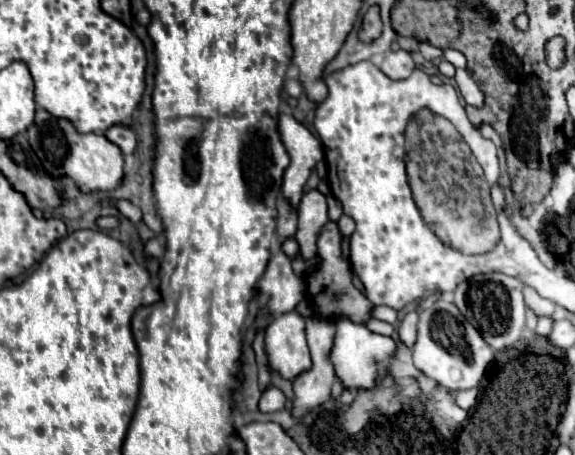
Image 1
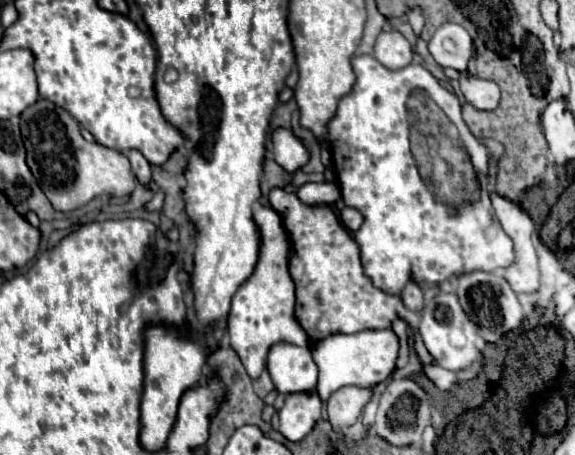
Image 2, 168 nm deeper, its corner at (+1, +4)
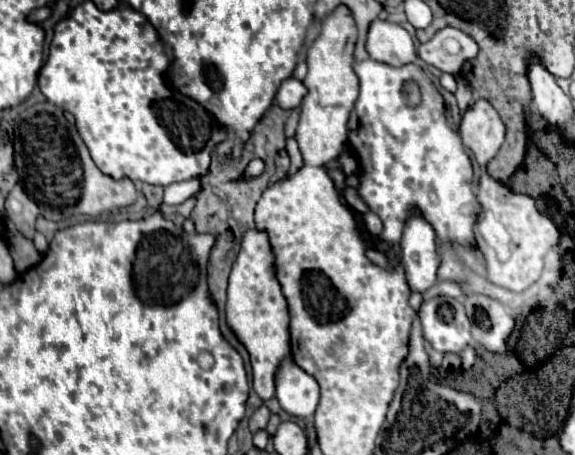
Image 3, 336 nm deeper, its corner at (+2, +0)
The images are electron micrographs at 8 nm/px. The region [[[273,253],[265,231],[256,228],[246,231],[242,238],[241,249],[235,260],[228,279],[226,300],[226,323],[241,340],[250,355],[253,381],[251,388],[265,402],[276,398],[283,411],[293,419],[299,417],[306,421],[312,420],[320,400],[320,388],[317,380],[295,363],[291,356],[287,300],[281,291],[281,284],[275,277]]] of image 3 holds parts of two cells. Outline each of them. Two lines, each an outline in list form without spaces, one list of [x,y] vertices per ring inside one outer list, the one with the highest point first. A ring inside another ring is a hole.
[[[246,231],[228,279],[226,300],[226,323],[251,357],[251,388],[264,402],[275,398],[275,376],[281,362],[291,356],[287,300],[275,277],[274,261],[265,231]]]
[[[293,356],[281,362],[275,376],[275,398],[293,419],[312,420],[320,400],[317,380],[295,363]]]

